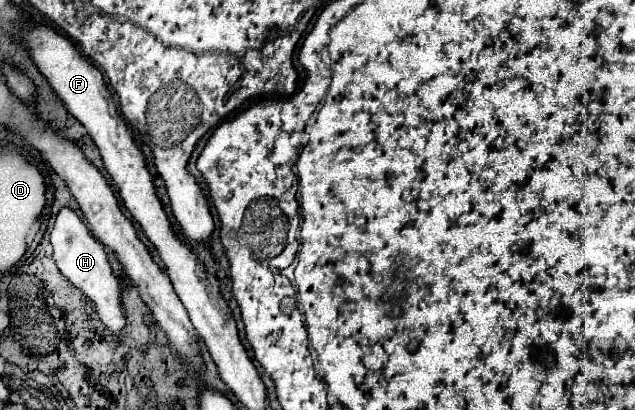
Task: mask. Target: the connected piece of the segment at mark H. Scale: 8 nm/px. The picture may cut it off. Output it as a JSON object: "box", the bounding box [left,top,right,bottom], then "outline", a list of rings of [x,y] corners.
{"box":[50,207,126,333],"outline":[[[64,207],[58,213],[56,225],[50,233],[50,243],[54,247],[54,261],[60,273],[94,303],[94,311],[100,323],[108,327],[112,333],[120,333],[126,327],[126,313],[122,307],[122,289],[120,289],[120,279],[114,275],[108,263],[104,245],[92,237],[92,233],[82,223],[82,219],[68,207]]]}

